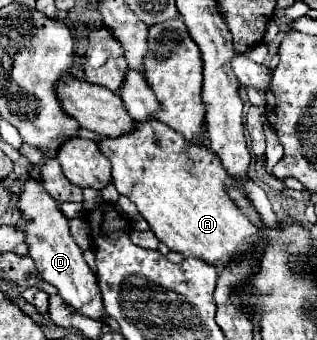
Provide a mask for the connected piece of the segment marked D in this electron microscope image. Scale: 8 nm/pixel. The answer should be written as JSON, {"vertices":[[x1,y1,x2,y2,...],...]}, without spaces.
{"vertices":[[28,177,26,183,22,185,22,193,18,197,18,211,22,213,22,219,26,221,24,233,26,233,26,243,28,243,28,255,36,263,40,277,46,283,54,285,58,289,58,295,70,307,74,307,76,313,106,323,108,315,104,311,96,273,84,261,82,249,76,245,74,237,68,231,68,219,60,211,58,201,52,195,48,195,48,191,42,187,40,177]]}

